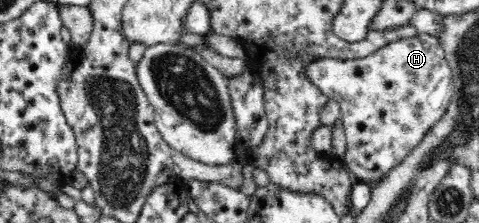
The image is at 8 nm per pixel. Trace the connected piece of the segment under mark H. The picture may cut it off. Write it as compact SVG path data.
M427 33L388 43L374 54L357 59L323 58L306 66L306 77L329 99L338 102L345 130L345 168L356 182L374 186L416 148L426 132L447 111L454 92L453 73L439 39Z

